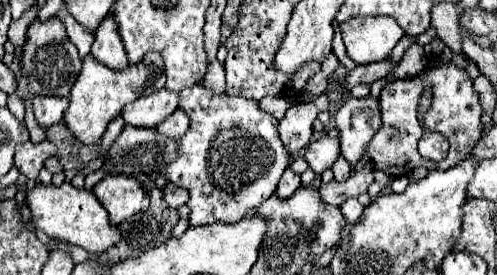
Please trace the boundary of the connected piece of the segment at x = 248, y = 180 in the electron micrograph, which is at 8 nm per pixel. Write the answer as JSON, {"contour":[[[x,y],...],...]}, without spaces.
{"contour":[[[196,84],[194,88],[186,88],[180,92],[180,108],[190,116],[190,130],[180,140],[176,162],[168,164],[162,176],[168,182],[182,186],[190,192],[190,226],[212,222],[236,222],[242,216],[246,216],[246,212],[256,210],[266,198],[274,194],[278,180],[286,170],[290,158],[278,136],[278,120],[274,116],[262,112],[254,100],[232,98],[228,94],[212,94],[202,84]]]}

